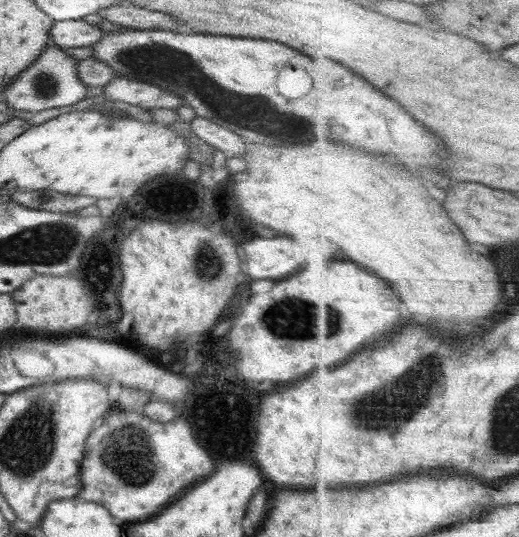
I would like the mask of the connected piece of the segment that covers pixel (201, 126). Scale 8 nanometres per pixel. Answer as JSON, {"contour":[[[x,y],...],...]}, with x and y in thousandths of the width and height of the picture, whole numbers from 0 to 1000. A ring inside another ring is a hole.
{"contour":[[[378,216],[366,225],[366,236],[389,263],[424,277],[437,292],[461,292],[474,285],[476,264],[468,255],[405,222]]]}

